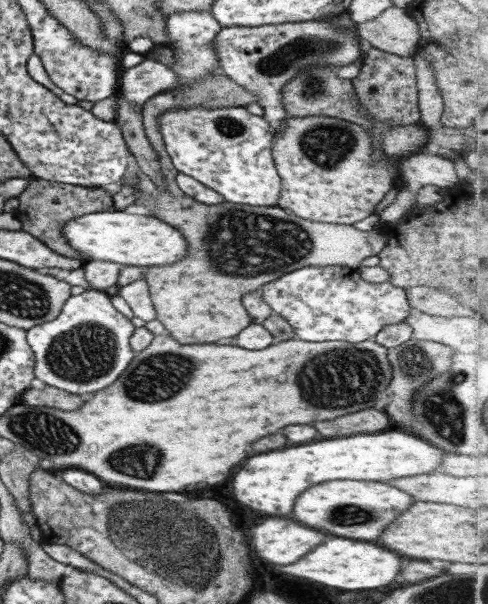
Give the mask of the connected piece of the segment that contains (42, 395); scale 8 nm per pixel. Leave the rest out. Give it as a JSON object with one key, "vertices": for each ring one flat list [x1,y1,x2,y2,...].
{"vertices":[[44,386,41,389,29,388,20,395,18,403,30,407,49,407,59,411,73,411,82,405,79,395,73,395,66,391]]}

